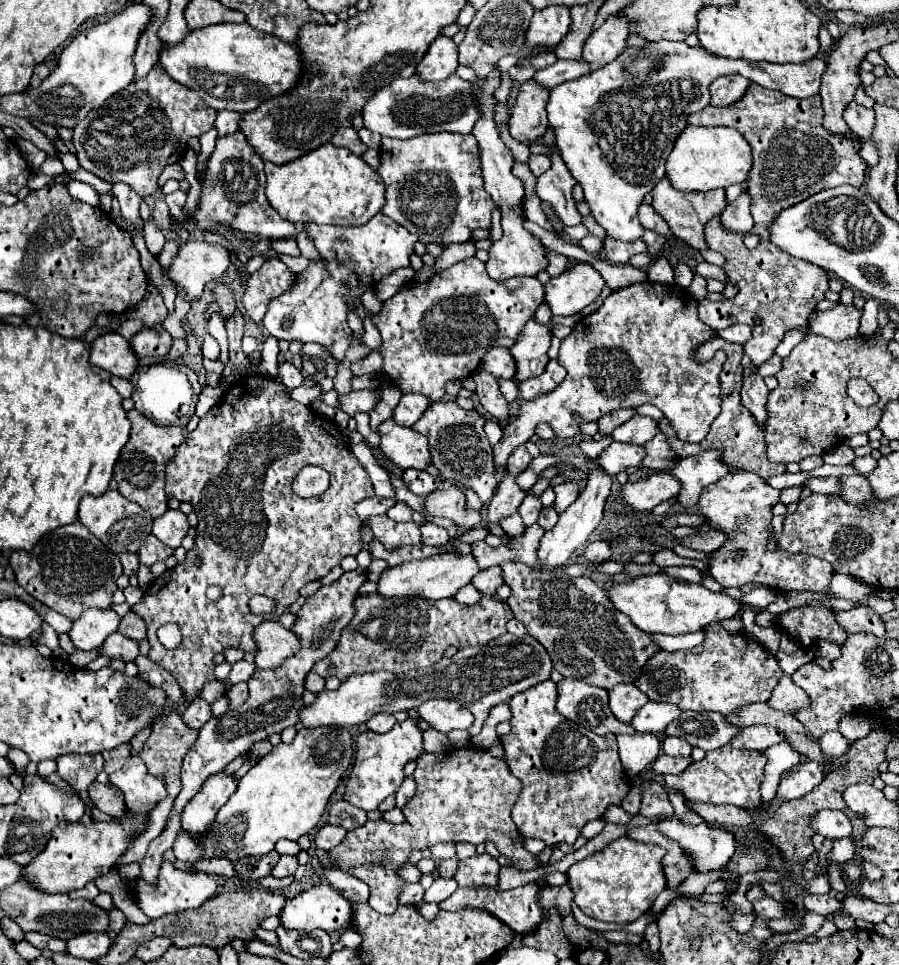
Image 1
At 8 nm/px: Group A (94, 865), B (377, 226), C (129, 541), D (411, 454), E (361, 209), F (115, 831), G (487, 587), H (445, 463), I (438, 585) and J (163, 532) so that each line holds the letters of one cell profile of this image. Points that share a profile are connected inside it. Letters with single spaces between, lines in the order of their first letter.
A F
B
C
D
E
G
H
I
J

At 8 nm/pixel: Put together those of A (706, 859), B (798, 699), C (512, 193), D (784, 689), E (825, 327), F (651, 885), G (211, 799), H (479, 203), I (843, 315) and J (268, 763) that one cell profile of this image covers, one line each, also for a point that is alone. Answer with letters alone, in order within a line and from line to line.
A
B D
C
E I
F
G
H
J

